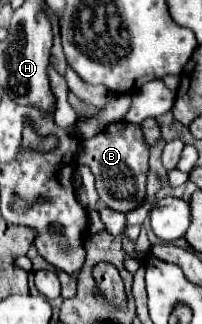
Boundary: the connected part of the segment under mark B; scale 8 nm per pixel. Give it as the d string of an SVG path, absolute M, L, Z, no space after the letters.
M114 122L106 126L100 134L82 142L76 164L88 166L92 170L98 196L108 208L128 214L144 202L148 178L148 150L146 146L142 146L142 130L138 124Z

